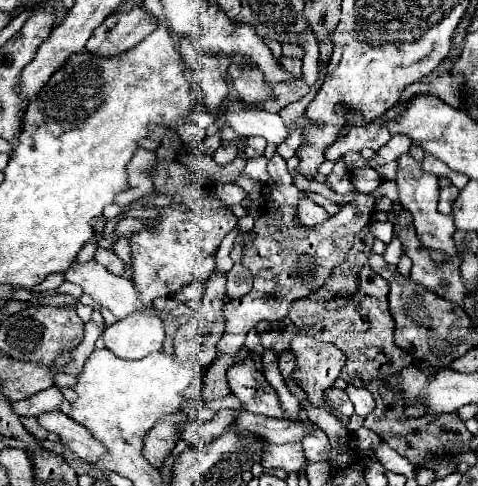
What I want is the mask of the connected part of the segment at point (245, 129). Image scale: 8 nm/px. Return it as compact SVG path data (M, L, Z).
M236 100L228 106L226 124L234 128L240 136L246 136L246 138L262 136L272 144L282 144L290 134L280 114L272 114L266 110L254 110Z

